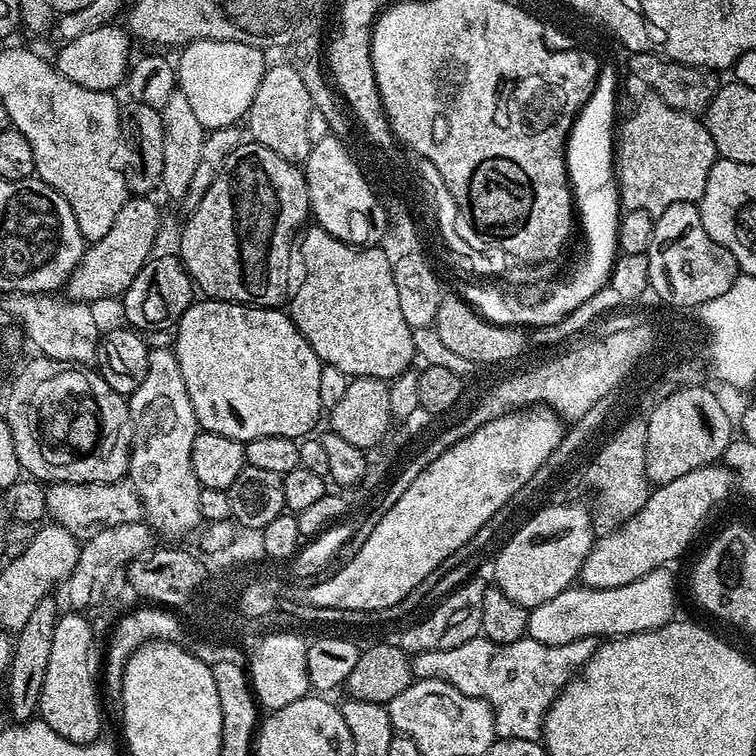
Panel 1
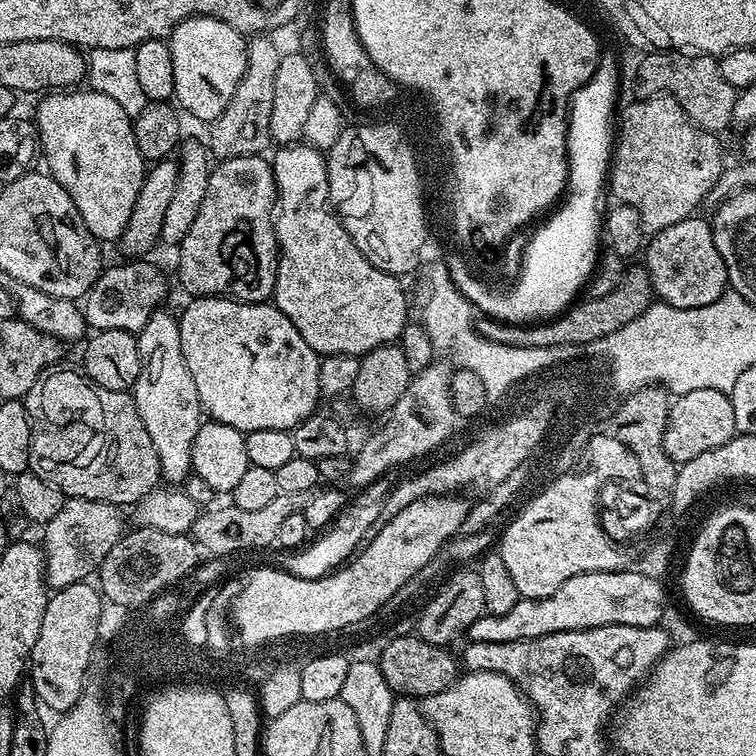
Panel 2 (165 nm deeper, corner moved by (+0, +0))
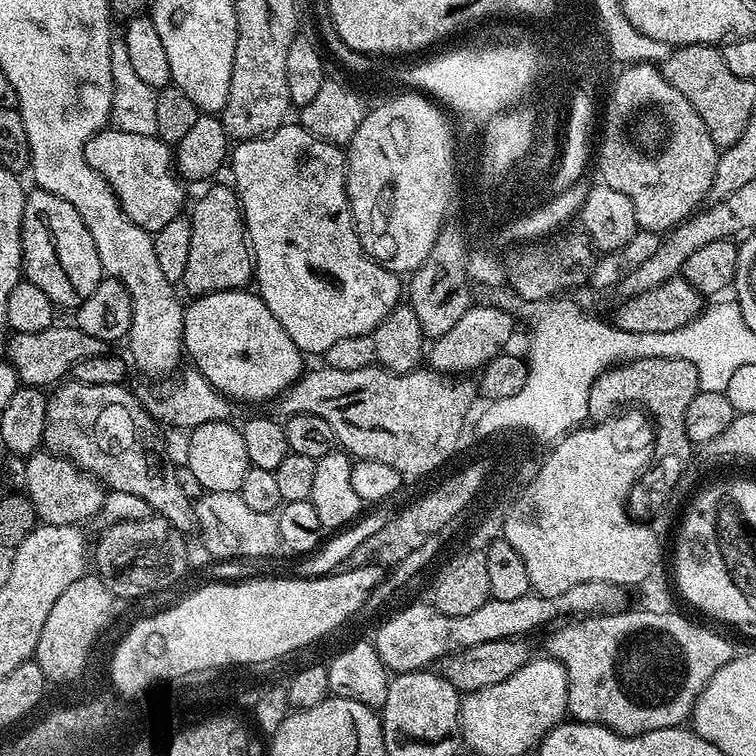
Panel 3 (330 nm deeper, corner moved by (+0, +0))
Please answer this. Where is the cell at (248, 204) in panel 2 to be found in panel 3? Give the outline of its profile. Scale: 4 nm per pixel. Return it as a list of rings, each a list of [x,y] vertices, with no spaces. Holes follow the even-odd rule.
[[[213,183],[212,189],[209,192],[204,192],[200,196],[200,201],[193,206],[192,212],[190,208],[190,219],[192,221],[192,233],[190,234],[190,258],[186,261],[186,274],[182,281],[182,288],[185,293],[189,292],[189,297],[195,298],[197,296],[205,296],[207,292],[234,292],[237,290],[244,290],[253,283],[254,280],[254,261],[252,258],[252,250],[248,243],[248,233],[244,230],[244,211],[240,208],[240,199],[236,197],[236,189],[229,186],[227,183],[216,184]]]

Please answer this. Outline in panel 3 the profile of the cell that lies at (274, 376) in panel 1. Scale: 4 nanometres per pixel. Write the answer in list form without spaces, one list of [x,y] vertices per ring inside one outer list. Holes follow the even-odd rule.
[[[255,291],[207,292],[205,296],[195,297],[191,303],[192,305],[189,303],[184,309],[184,351],[187,359],[192,359],[189,360],[191,367],[199,370],[206,378],[206,382],[210,382],[210,386],[214,386],[223,396],[227,396],[229,400],[233,402],[241,400],[244,404],[260,404],[263,400],[272,402],[275,401],[280,393],[287,392],[289,386],[304,375],[306,371],[306,365],[304,365],[304,360],[306,360],[305,353],[301,352],[298,346],[294,346],[294,338],[290,338],[290,334],[286,334],[286,330],[282,330],[282,322],[278,322],[278,318],[274,318],[274,314],[270,314],[266,302],[262,302]]]

